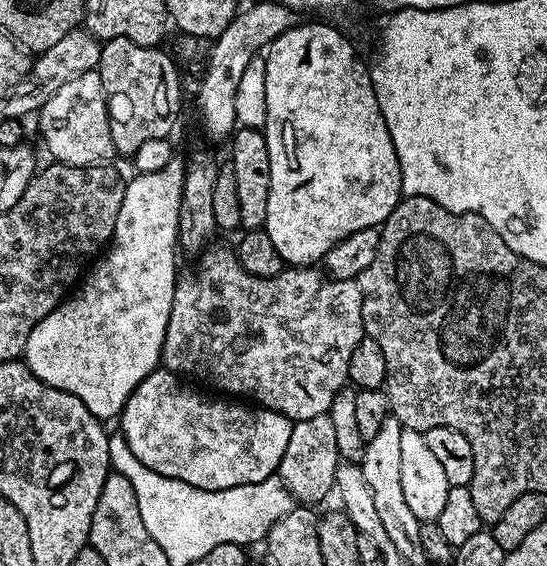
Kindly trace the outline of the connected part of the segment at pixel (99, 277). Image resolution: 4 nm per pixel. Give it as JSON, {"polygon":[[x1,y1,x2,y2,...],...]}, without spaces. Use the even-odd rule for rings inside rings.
{"polygon":[[173,159,165,163,161,171,135,173,132,181,126,182,125,199,121,199,115,236,106,250,107,258,82,278,78,286,79,293,72,292,58,309,45,315,45,319,33,327,27,346,23,348,25,364,31,368,33,375,37,375,37,379,77,396,90,413,102,421,119,416,124,403,140,385,141,379,161,365,165,331,177,280,175,253,179,244,183,166,182,160]]}

